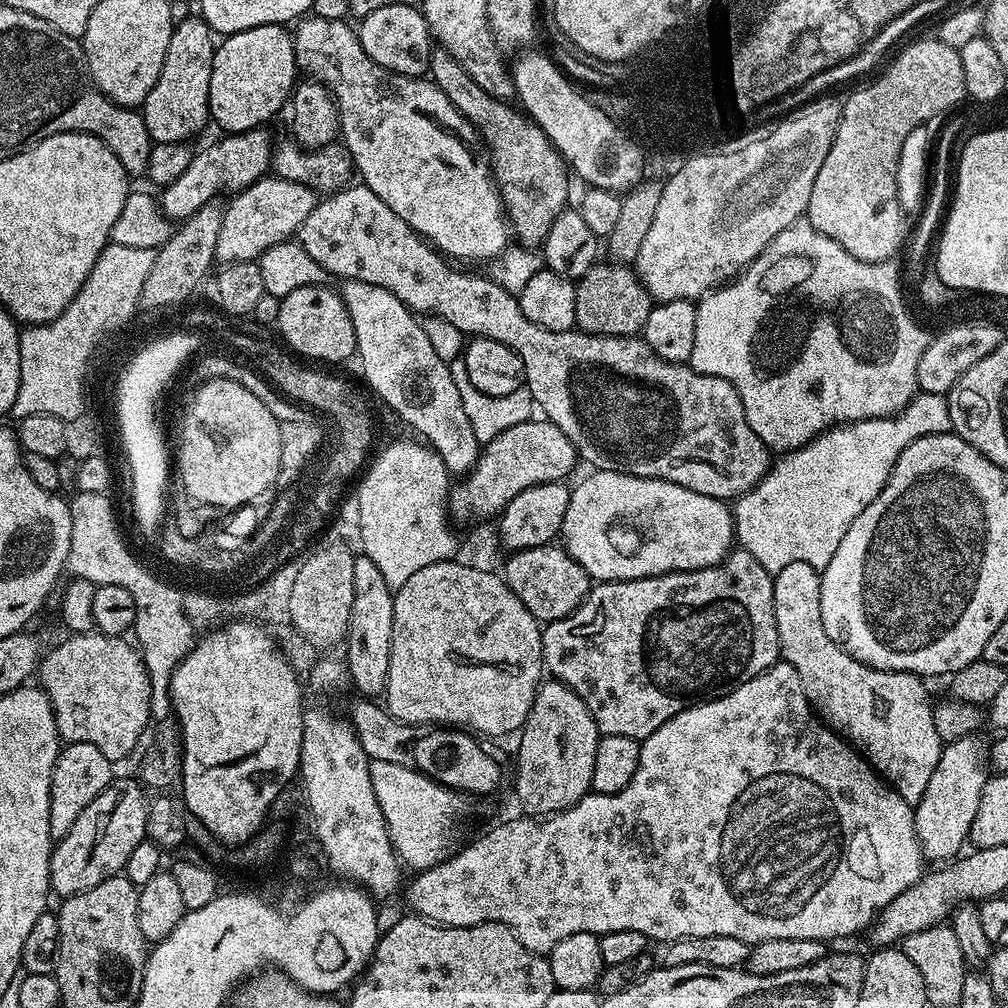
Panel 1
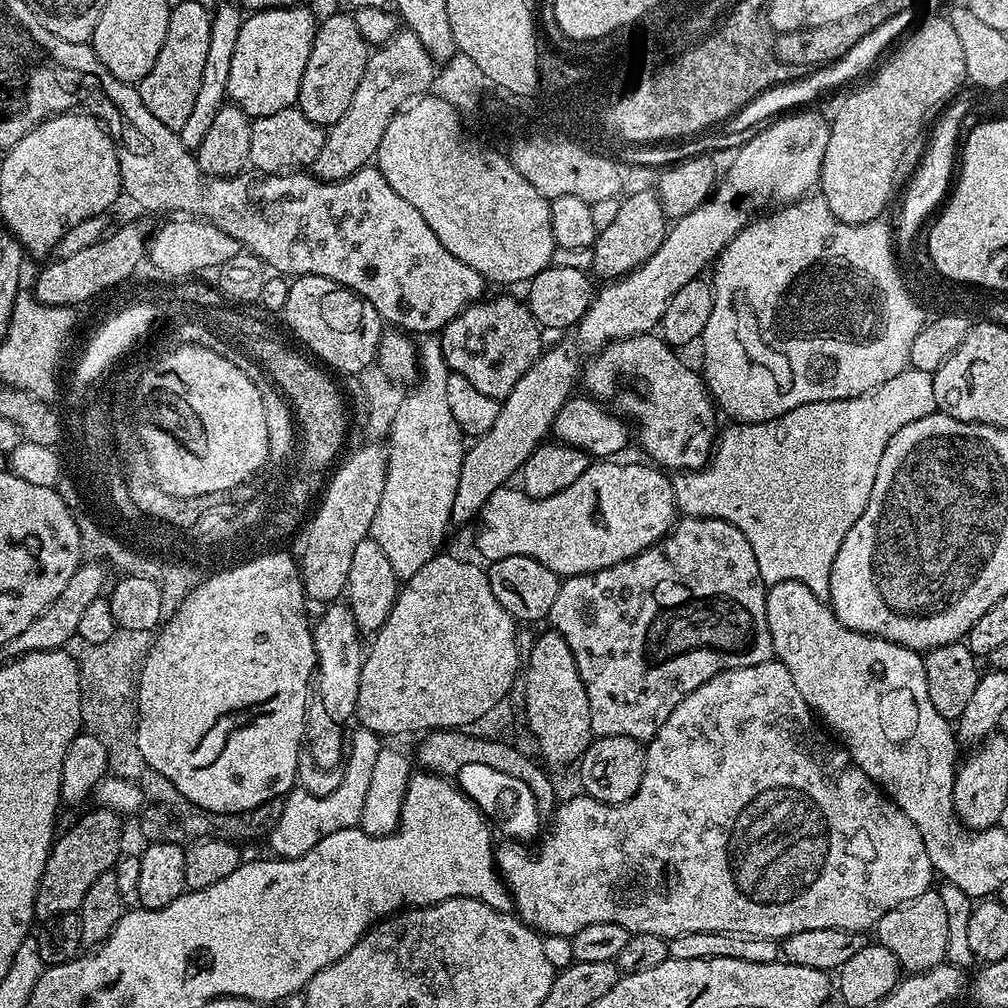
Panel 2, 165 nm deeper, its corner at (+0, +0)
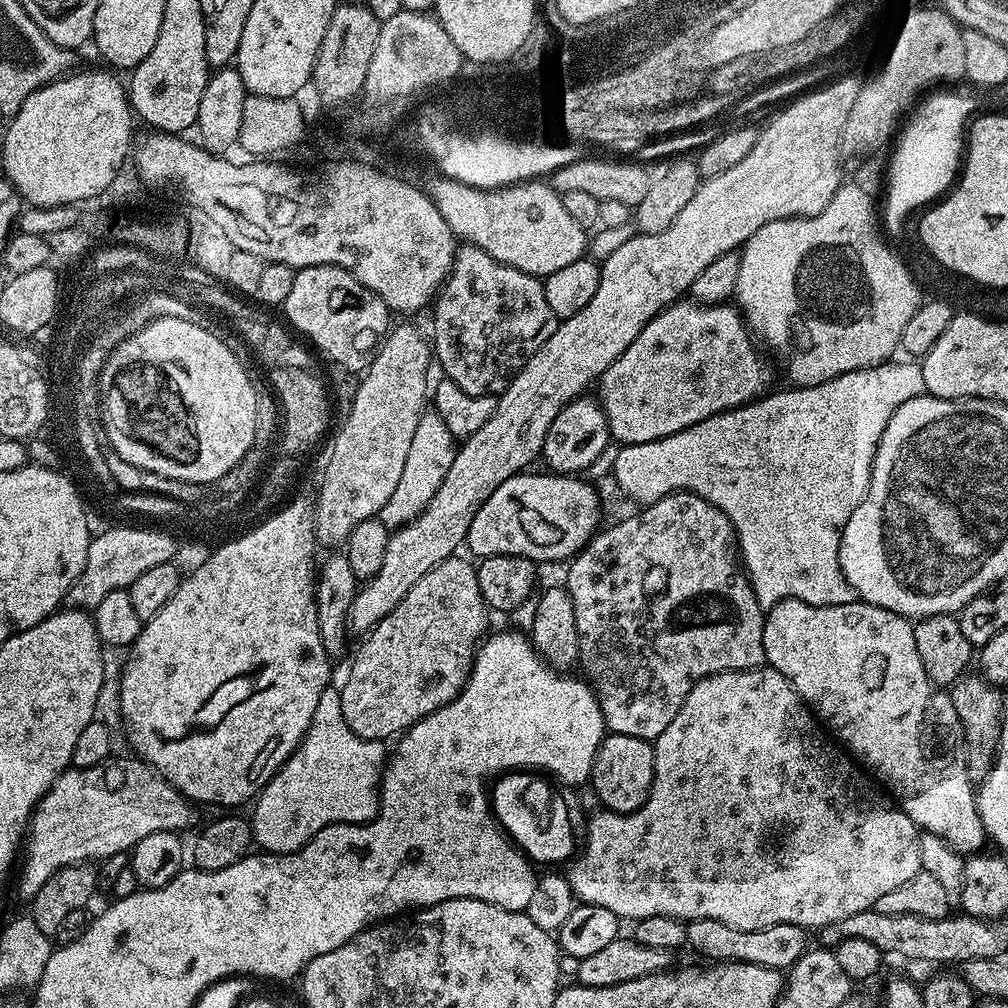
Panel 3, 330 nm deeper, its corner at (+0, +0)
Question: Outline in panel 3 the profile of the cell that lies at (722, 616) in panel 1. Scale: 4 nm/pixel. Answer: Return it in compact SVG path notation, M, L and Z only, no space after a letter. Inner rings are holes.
M672 492L668 496L664 496L660 501L656 501L653 504L641 507L641 511L637 516L628 516L625 520L617 522L613 528L605 527L603 530L597 531L596 535L589 540L588 545L576 553L572 557L568 568L568 581L566 581L566 587L570 598L574 602L574 622L576 623L576 629L578 630L578 638L580 639L580 659L578 661L579 667L584 667L583 675L586 677L589 684L592 686L593 692L596 694L596 701L600 703L600 709L604 715L604 727L609 733L617 732L618 734L626 734L627 736L633 736L634 738L642 738L643 740L654 742L662 734L662 730L666 730L666 726L670 726L670 722L674 722L674 714L678 714L678 710L682 706L682 702L686 698L686 694L690 694L690 690L700 680L705 680L707 676L713 676L719 672L741 672L747 668L758 668L765 663L764 647L762 646L762 630L764 629L764 617L766 615L765 609L760 607L760 603L754 598L754 590L752 589L752 583L748 580L748 573L744 571L742 567L742 561L738 555L738 549L736 546L736 531L732 529L732 523L730 518L722 510L716 506L711 505L705 498L699 496L698 493L692 492Z

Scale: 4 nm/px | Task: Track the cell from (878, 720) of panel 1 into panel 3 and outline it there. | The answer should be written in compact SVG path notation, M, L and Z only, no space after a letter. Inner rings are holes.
M783 600L775 604L773 608L767 609L762 630L762 646L767 667L778 670L778 674L788 679L813 713L823 723L825 720L829 724L827 727L831 735L887 789L891 799L916 823L917 828L942 838L955 852L961 854L971 853L979 849L976 847L980 843L985 843L986 833L982 826L982 818L976 809L974 781L970 778L966 766L964 735L962 734L962 722L958 722L958 710L954 710L951 695L933 684L931 678L926 674L922 666L922 658L918 658L918 646L914 646L914 627L907 616L899 616L890 610L882 610L878 606L863 602L839 604L838 606L810 606L801 600Z

